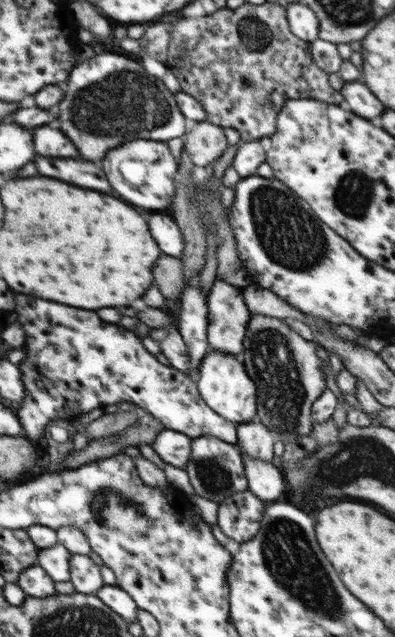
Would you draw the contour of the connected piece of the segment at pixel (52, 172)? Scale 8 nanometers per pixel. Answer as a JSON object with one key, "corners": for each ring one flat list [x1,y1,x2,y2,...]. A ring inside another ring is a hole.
{"corners":[[38,156,36,160,36,168,38,174,48,176,48,178,58,178,62,182,68,182,80,188,90,188,96,192,110,192,110,184,104,176,104,172,94,166,92,162,84,162,84,160,68,160,68,158,44,158]]}

